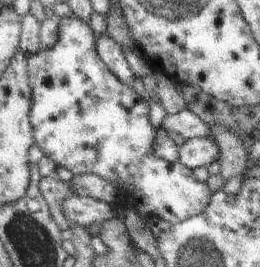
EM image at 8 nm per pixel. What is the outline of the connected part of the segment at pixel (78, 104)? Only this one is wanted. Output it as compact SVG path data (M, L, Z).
M74 16L61 18L58 33L53 47L28 54L27 59L32 97L30 123L33 143L41 153L73 175L93 174L111 181L117 189L117 205L126 201L123 207L134 209L148 224L153 225L159 220L176 224L203 213L214 192L207 182L197 181L192 169L180 167L154 154L153 145L161 132L149 119L149 106L135 89L121 83L103 63L95 49L95 33L88 22Z

